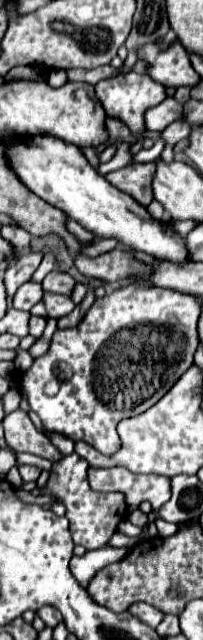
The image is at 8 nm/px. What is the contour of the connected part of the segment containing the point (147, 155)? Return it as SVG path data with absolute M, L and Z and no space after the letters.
M157 140L157 142L153 144L153 148L137 152L137 154L135 154L135 158L133 158L129 164L137 164L137 162L155 162L155 160L159 158L159 154L161 154L163 146L165 146L165 144L163 144L163 140Z

